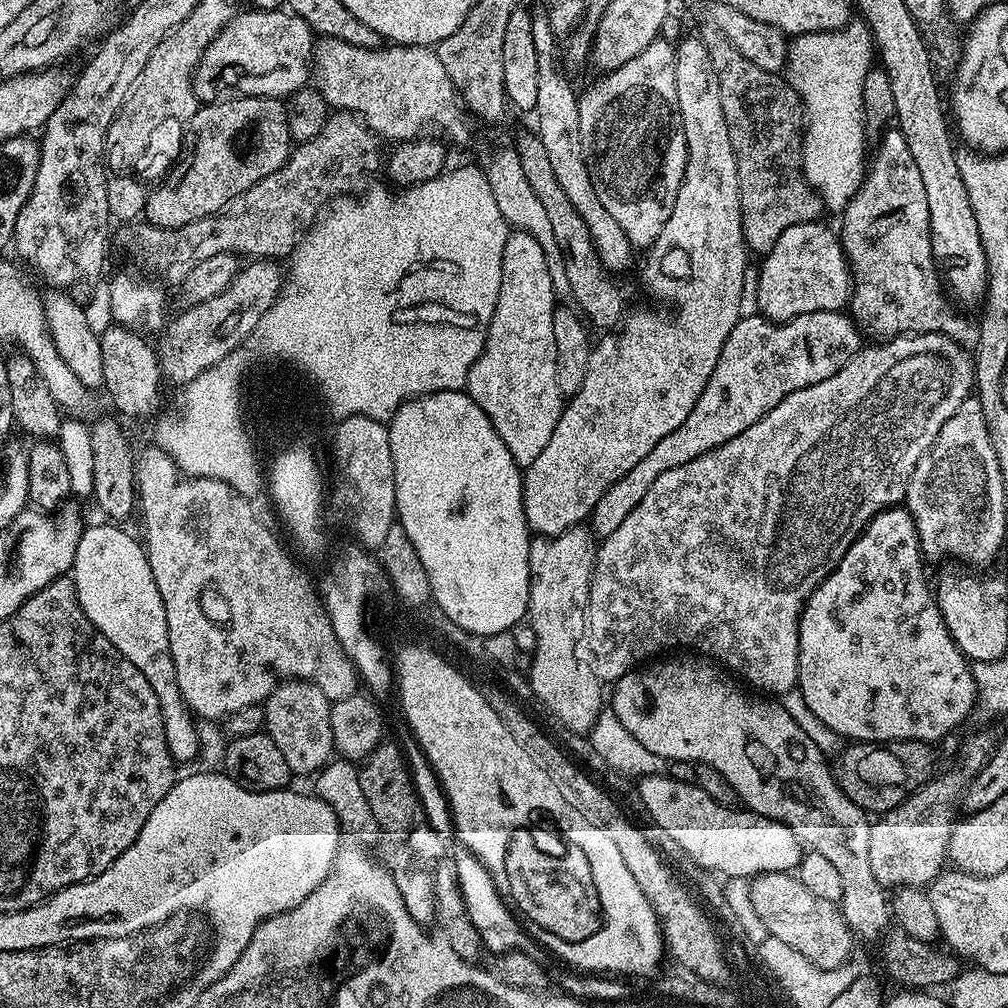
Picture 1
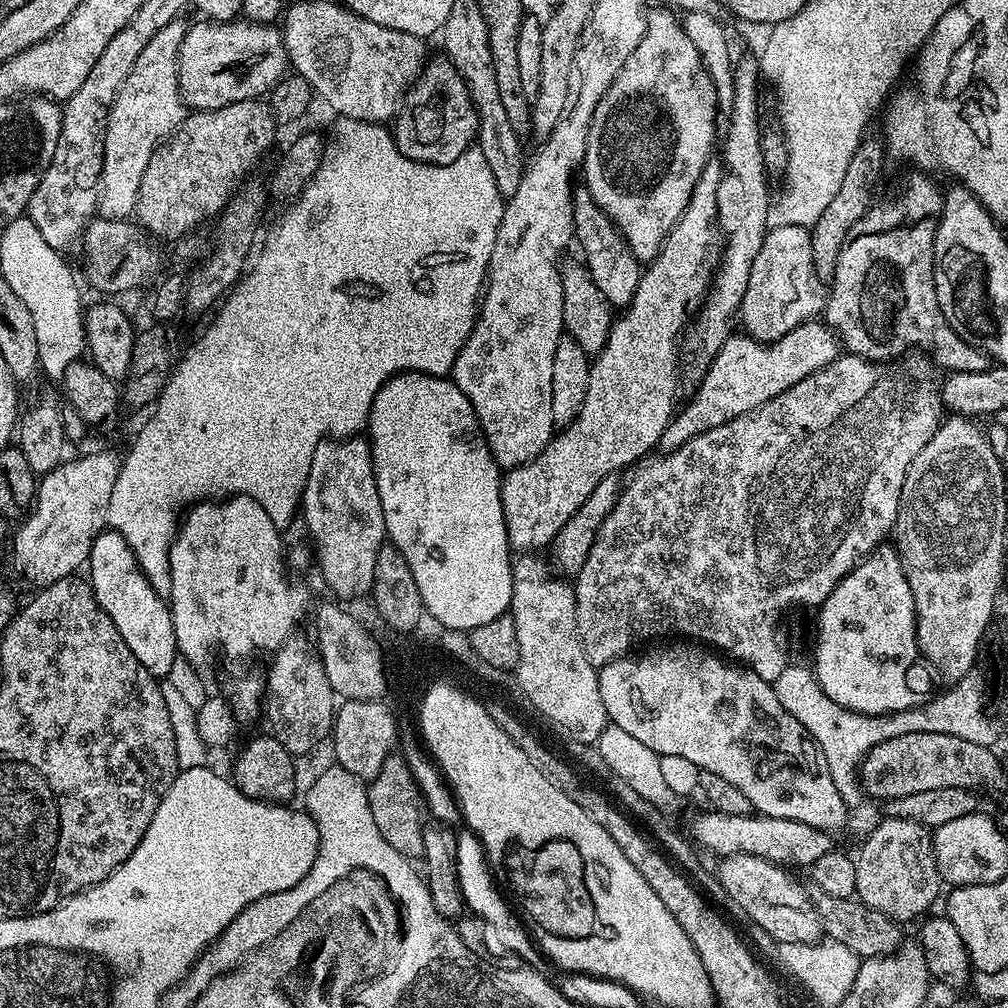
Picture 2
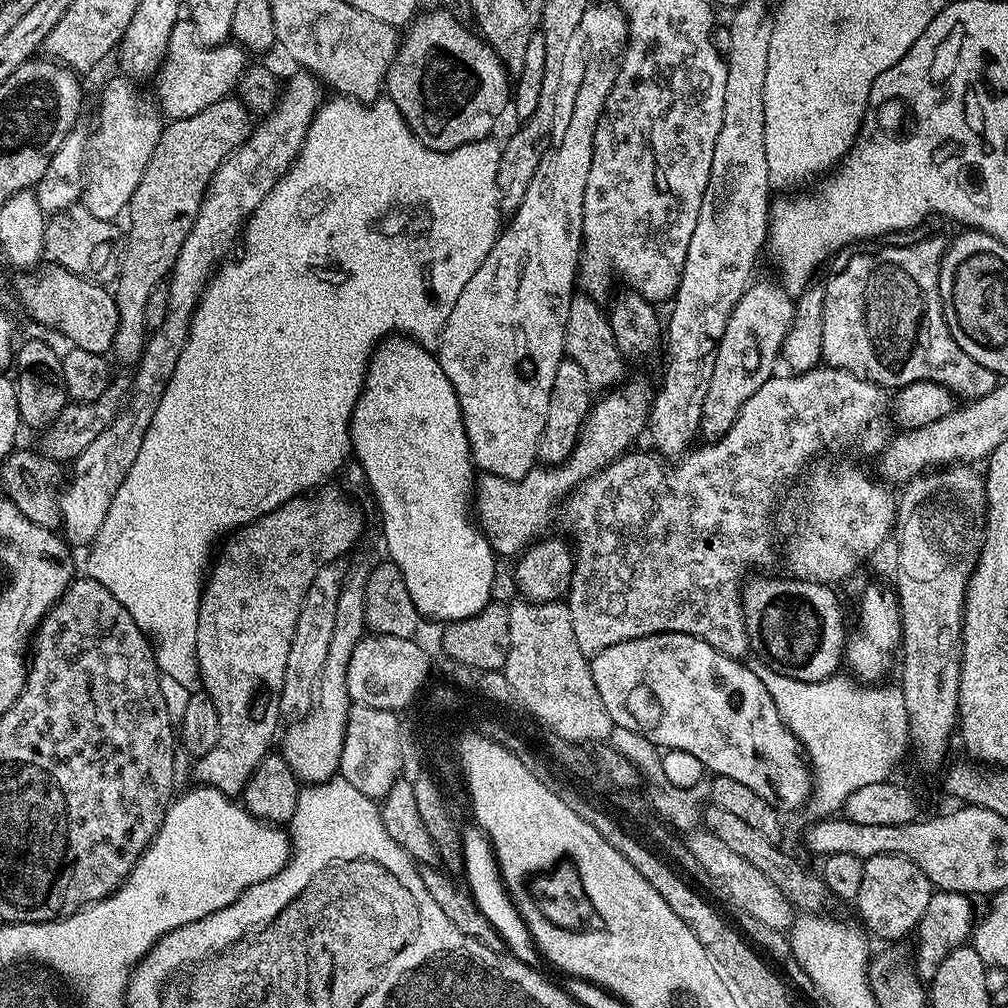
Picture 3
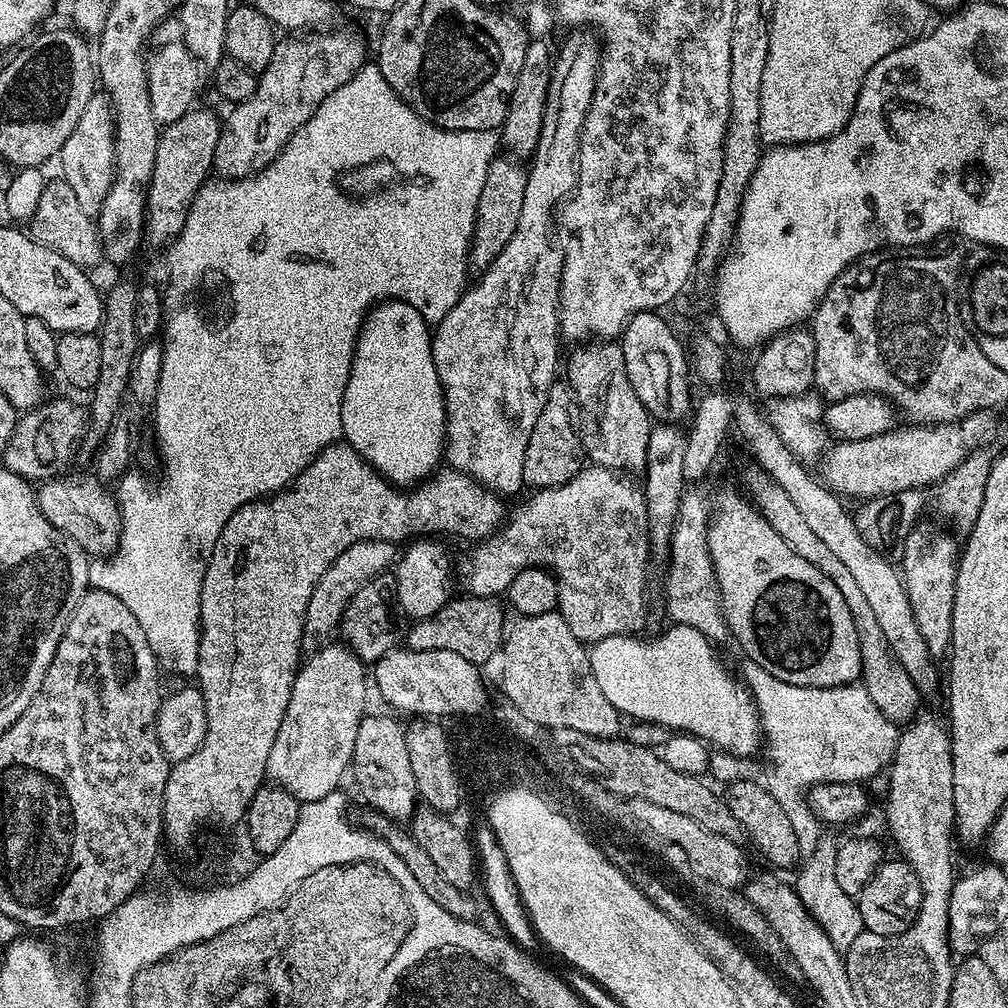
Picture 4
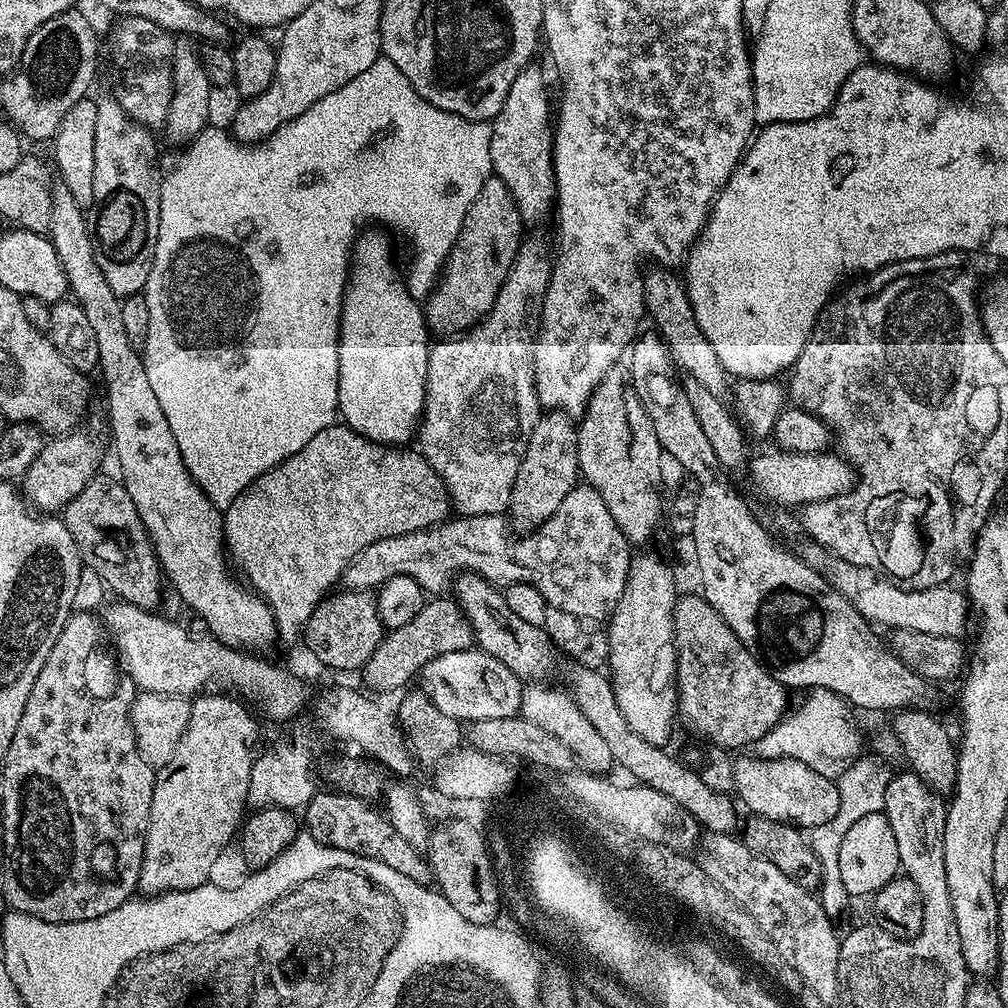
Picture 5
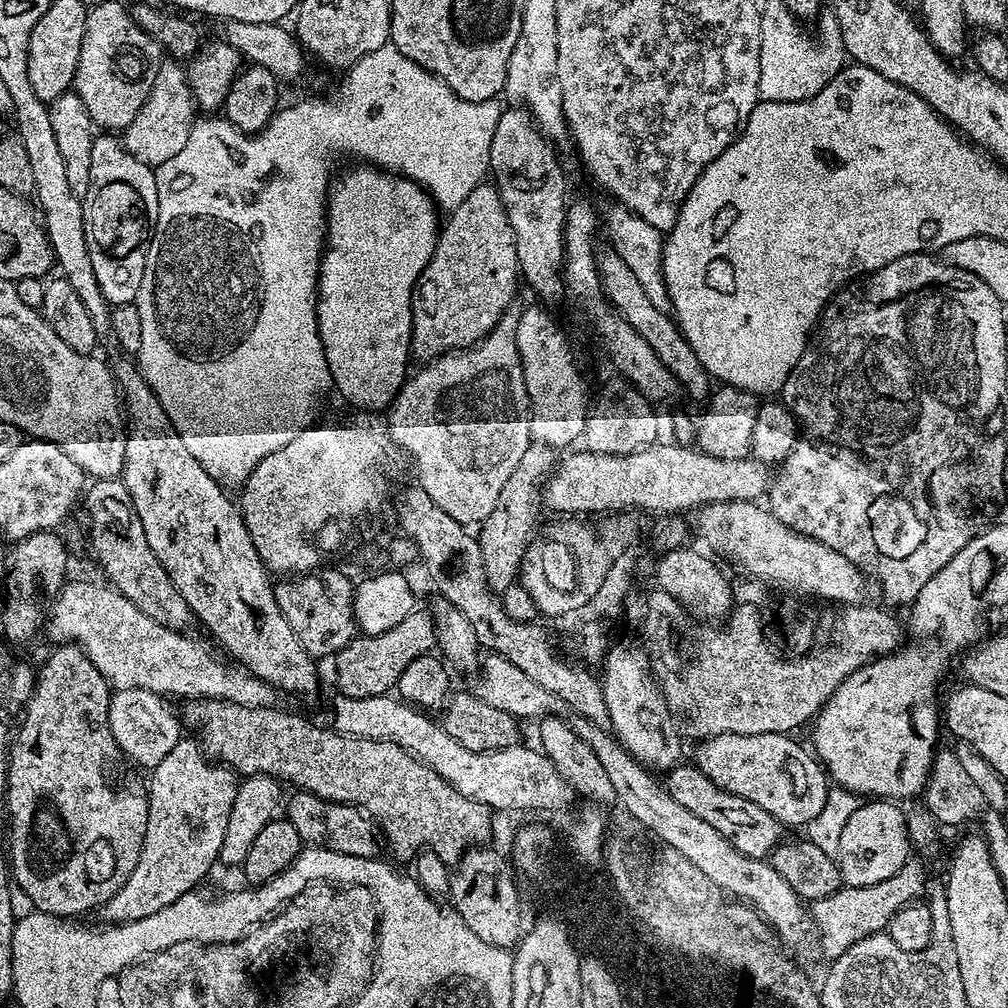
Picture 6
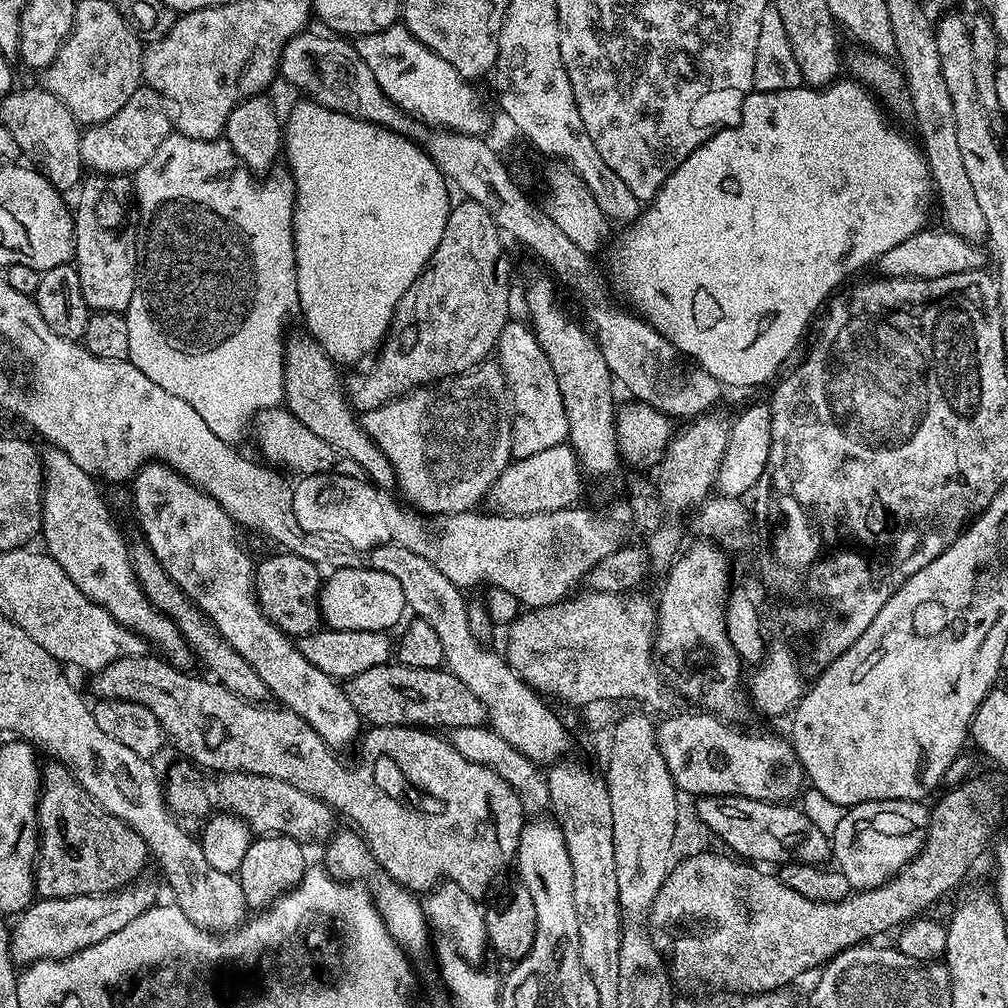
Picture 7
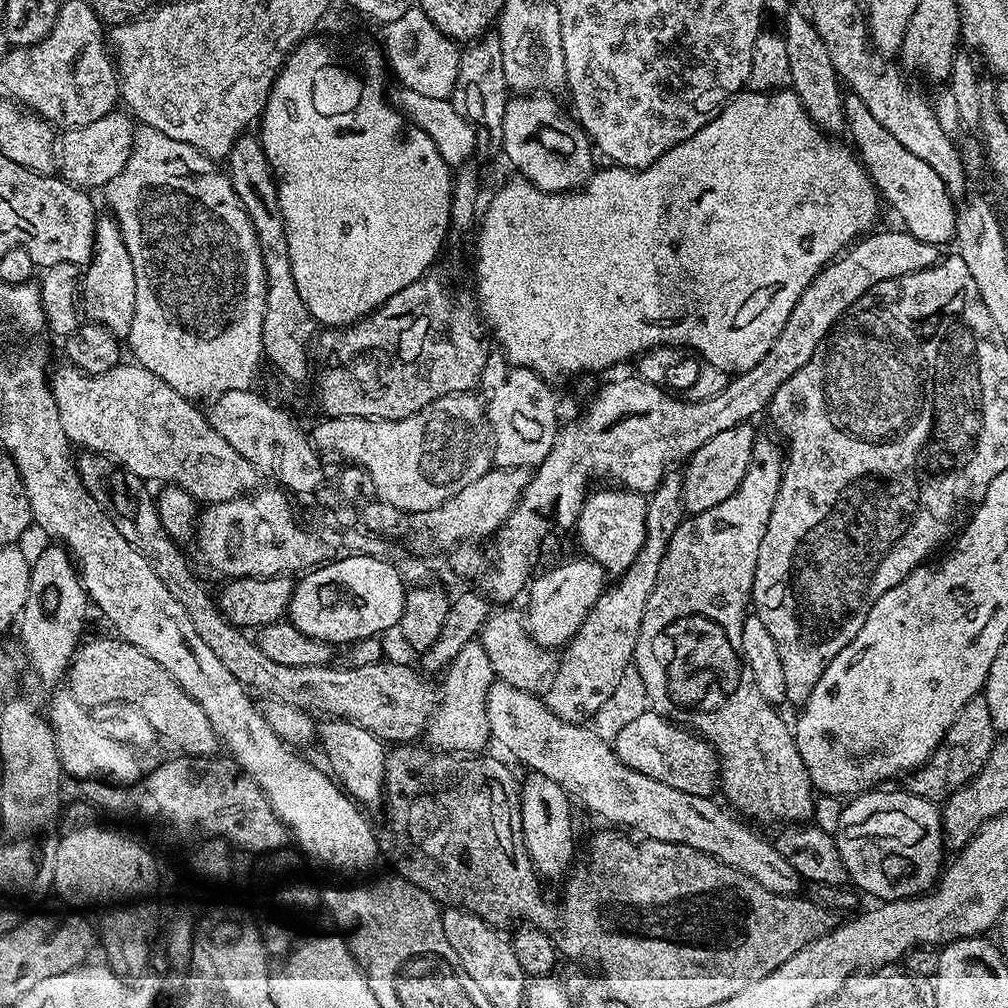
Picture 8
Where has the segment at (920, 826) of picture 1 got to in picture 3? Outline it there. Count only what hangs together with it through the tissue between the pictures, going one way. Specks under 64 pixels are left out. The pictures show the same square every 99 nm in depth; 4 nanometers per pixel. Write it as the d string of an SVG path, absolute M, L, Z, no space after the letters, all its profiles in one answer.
M878 854L864 861L862 887L854 908L860 911L863 927L873 937L881 936L884 940L900 940L904 935L915 933L922 914L926 914L926 905L934 891L926 874L910 858L898 854Z

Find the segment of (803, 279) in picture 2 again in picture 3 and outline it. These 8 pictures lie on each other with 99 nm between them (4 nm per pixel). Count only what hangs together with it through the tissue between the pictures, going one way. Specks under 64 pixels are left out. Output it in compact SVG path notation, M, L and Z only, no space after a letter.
M775 279L759 280L750 284L735 304L715 352L714 371L710 376L700 418L700 436L708 442L729 432L747 398L756 394L774 375L775 368L772 367L776 364L776 358L778 362L784 339L796 317L793 297L785 290L783 283Z

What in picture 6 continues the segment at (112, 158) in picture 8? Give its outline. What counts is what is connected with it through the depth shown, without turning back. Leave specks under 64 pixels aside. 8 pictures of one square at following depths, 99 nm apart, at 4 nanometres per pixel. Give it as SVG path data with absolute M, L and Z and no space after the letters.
M161 59L160 69L156 71L156 80L152 84L143 106L134 114L127 128L122 132L122 143L130 154L150 165L158 165L174 158L190 138L190 130L197 119L198 109L188 84L187 71L175 59Z

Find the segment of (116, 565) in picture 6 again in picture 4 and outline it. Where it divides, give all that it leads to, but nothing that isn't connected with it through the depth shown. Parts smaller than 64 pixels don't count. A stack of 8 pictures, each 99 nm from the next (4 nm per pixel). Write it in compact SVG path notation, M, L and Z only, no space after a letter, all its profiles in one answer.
M61 474L43 481L35 489L36 501L46 518L55 528L61 528L74 538L78 546L92 558L107 558L120 547L120 506L115 495L107 492L105 481L95 474L68 476Z

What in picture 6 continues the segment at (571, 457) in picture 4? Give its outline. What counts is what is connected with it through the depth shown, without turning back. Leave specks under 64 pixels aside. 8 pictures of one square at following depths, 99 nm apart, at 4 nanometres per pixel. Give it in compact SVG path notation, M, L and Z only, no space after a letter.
M529 444L526 454L522 454L522 462L518 462L514 474L510 474L506 486L502 486L498 493L498 503L494 505L490 518L486 518L484 523L479 525L478 539L482 550L483 574L487 588L492 592L502 594L519 577L520 563L526 547L541 523L542 489L557 463L557 449L548 444Z

